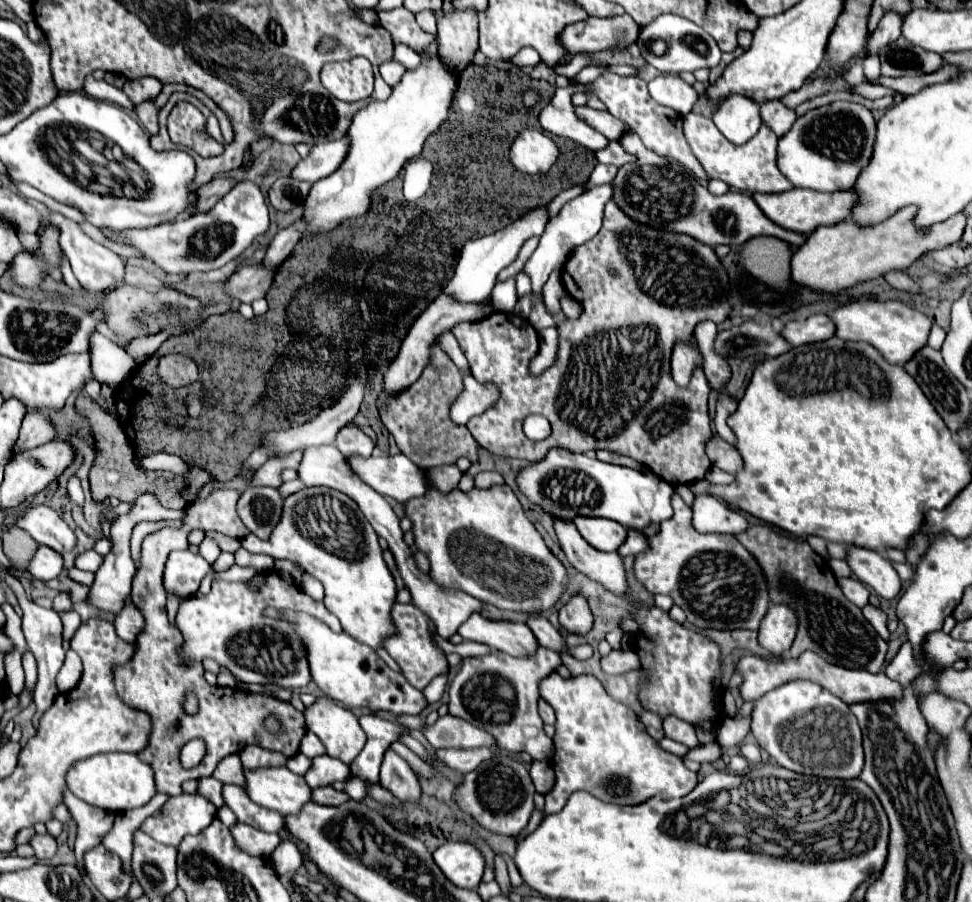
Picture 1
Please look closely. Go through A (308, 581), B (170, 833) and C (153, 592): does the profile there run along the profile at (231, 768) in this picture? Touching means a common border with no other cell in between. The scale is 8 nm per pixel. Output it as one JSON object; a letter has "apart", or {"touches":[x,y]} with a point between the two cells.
{"A":"apart","B":"apart","C":{"touches":[221,759]}}

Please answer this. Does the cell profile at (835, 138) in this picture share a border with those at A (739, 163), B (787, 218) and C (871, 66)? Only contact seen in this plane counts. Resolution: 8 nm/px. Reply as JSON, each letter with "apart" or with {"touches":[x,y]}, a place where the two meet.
{"A":{"touches":[779,168]},"B":{"touches":[822,191]},"C":"apart"}

